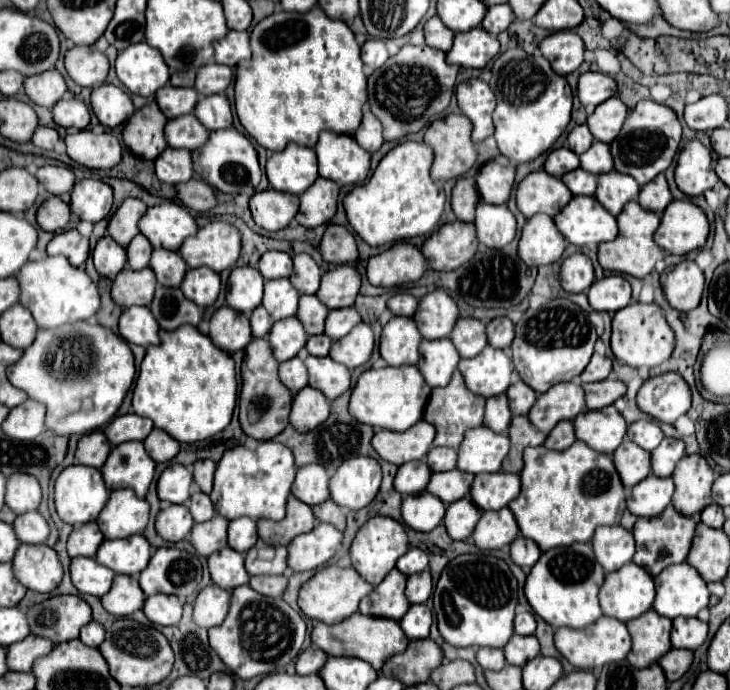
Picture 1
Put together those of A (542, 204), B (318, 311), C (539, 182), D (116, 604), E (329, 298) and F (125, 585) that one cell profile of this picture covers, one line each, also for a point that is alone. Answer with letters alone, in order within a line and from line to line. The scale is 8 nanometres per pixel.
A C
B
D F
E

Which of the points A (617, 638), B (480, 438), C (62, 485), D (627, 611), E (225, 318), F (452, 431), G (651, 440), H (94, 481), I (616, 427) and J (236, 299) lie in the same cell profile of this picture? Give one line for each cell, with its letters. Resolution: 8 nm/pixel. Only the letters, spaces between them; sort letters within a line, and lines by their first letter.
A
B
C H
D
E
F
G
I
J

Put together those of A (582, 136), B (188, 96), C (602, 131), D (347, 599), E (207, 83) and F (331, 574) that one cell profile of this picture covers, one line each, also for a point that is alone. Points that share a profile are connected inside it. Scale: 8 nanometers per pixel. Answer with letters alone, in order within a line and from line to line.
A
B
C
D F
E

